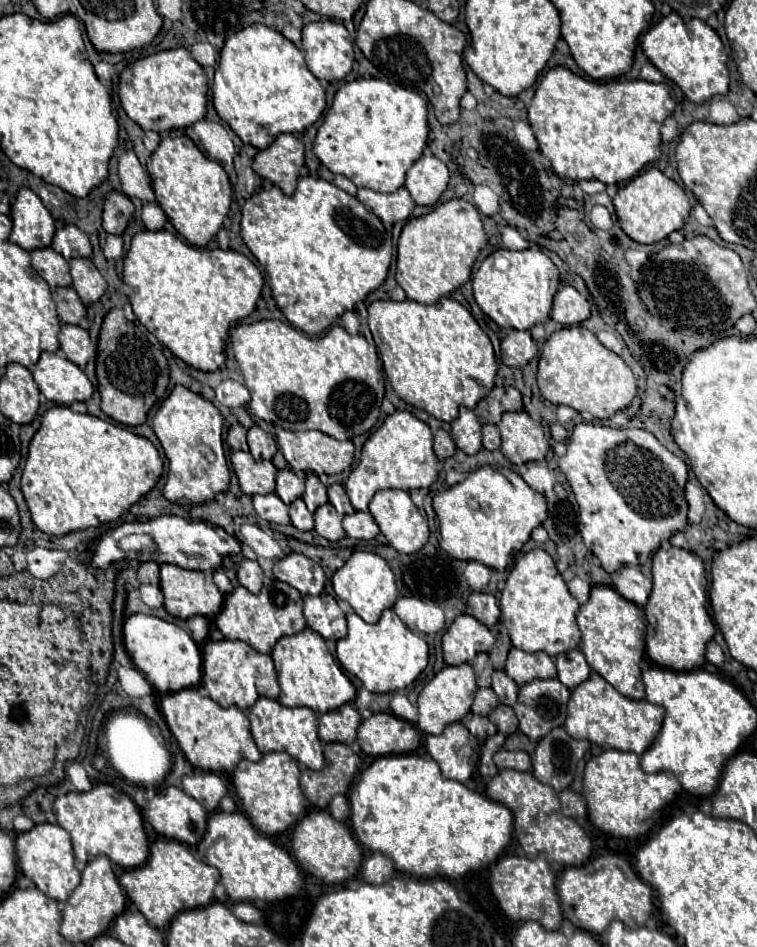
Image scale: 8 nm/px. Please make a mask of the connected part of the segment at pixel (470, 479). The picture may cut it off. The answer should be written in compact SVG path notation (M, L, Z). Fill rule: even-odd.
M490 465L480 467L478 471L470 473L462 483L438 493L432 501L432 507L440 521L440 547L456 559L474 559L496 571L506 571L512 565L514 557L510 555L520 551L522 545L530 539L532 529L542 525L542 521L546 519L546 499L542 493L530 489L524 479L512 469L498 469Z

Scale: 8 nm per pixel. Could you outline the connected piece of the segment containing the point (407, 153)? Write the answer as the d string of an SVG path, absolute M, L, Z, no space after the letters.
M356 79L344 83L334 95L334 103L328 109L324 123L318 129L314 139L314 155L326 165L332 173L352 179L356 187L368 187L372 191L390 193L404 185L404 175L414 161L420 159L426 139L428 139L428 119L426 119L426 101L420 93L404 89L400 85L390 85L382 79Z

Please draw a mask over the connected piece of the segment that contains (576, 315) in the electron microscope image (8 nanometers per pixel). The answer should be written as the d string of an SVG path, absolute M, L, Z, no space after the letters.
M560 285L554 295L550 317L562 325L578 325L590 317L590 303L572 285Z

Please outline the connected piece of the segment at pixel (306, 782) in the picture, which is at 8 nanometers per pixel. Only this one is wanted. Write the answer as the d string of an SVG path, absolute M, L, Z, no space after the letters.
M326 743L324 757L326 767L322 771L304 769L300 775L302 793L318 809L326 809L334 795L348 793L360 763L360 757L346 743Z

